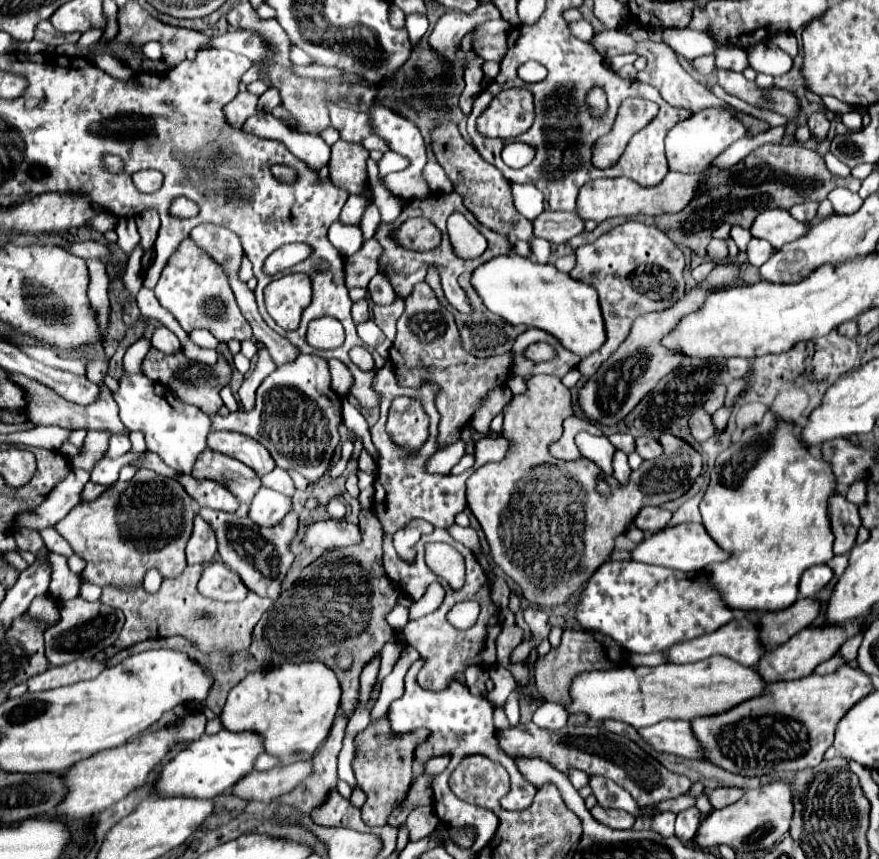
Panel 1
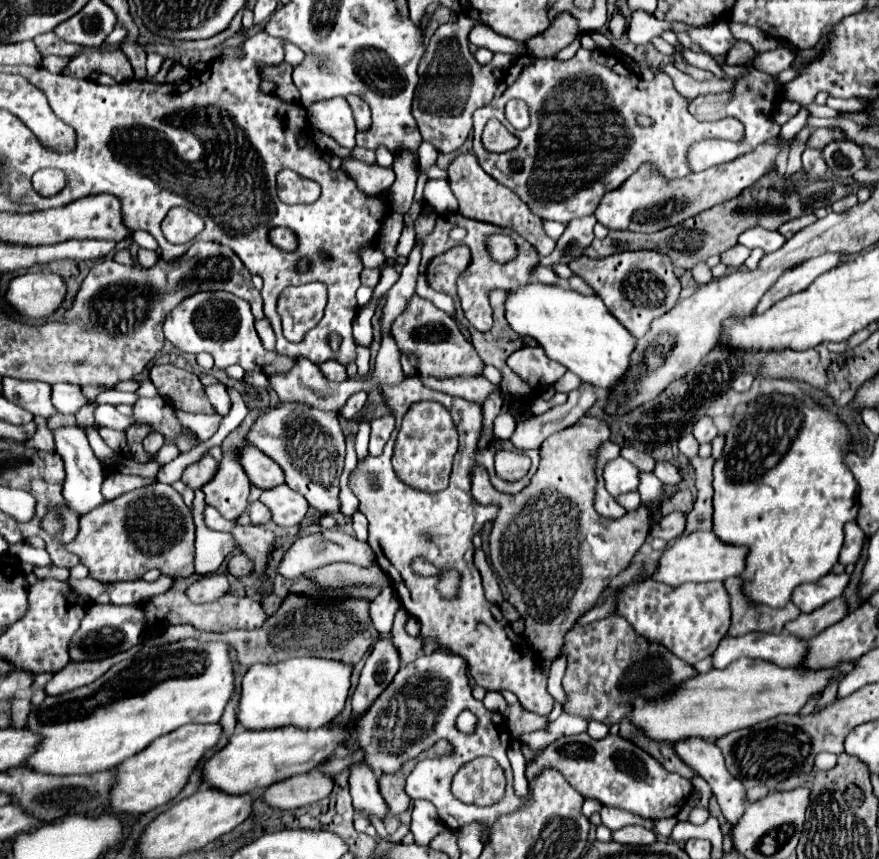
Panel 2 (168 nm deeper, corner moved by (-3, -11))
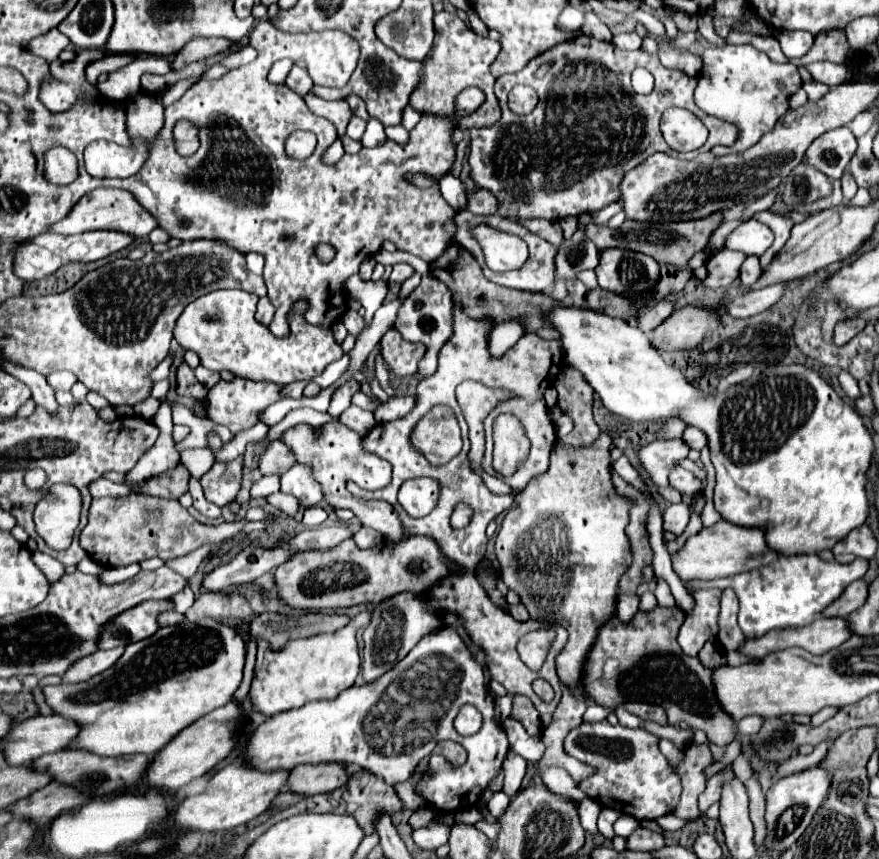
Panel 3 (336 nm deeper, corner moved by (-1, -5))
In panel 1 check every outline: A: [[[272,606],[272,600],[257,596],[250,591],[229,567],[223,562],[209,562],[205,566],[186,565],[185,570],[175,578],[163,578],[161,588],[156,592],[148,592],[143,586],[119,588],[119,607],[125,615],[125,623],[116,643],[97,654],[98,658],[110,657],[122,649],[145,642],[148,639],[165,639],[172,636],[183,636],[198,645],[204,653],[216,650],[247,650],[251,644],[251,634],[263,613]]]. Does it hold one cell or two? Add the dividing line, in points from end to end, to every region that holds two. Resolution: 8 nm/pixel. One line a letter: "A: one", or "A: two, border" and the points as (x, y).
A: two, border (204, 566), (197, 582), (197, 589), (204, 596), (237, 601), (250, 591)

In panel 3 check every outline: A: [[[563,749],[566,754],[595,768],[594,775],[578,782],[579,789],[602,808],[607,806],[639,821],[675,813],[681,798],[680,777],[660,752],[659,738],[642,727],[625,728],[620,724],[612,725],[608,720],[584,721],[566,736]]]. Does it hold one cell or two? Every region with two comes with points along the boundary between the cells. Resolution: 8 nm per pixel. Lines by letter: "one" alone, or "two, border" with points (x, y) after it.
A: one

